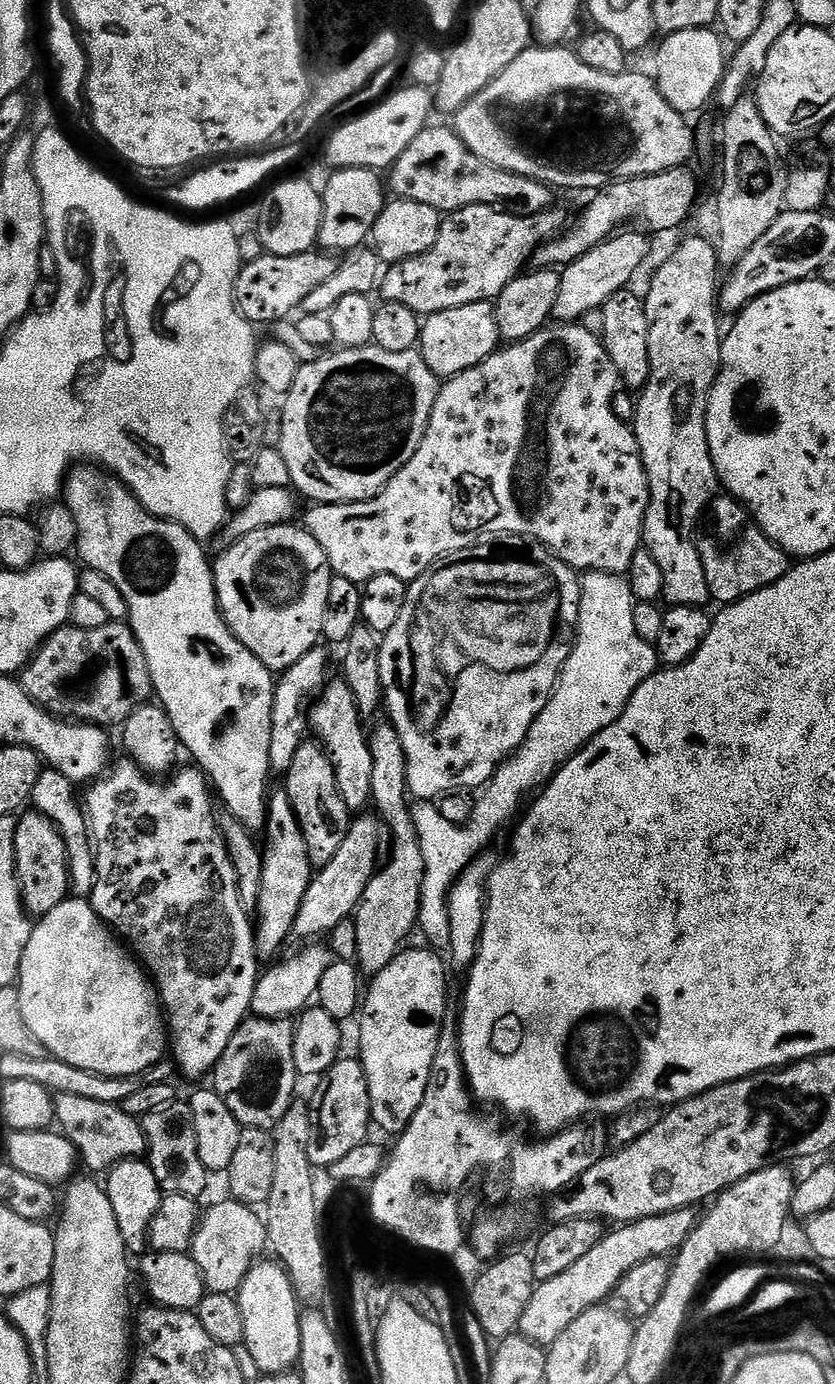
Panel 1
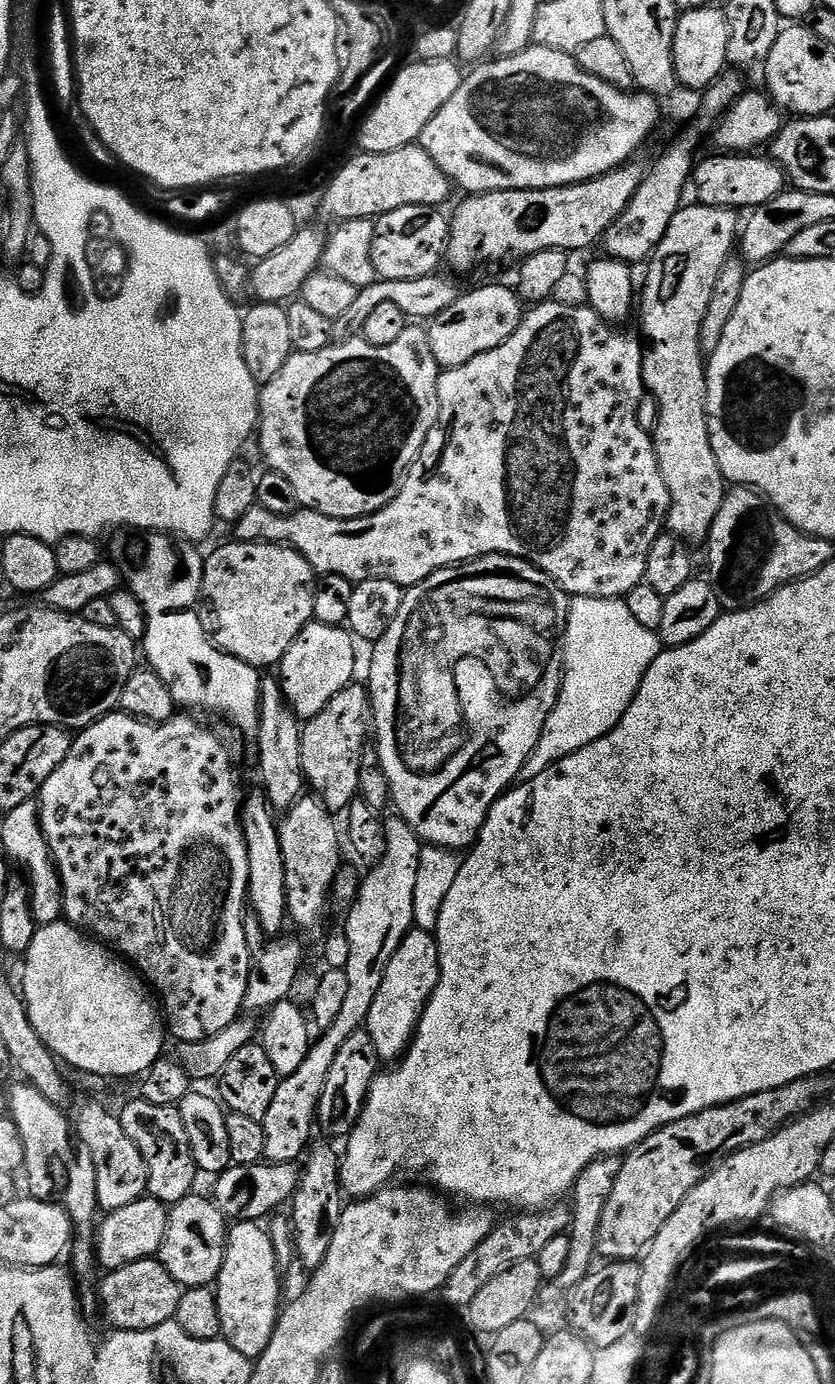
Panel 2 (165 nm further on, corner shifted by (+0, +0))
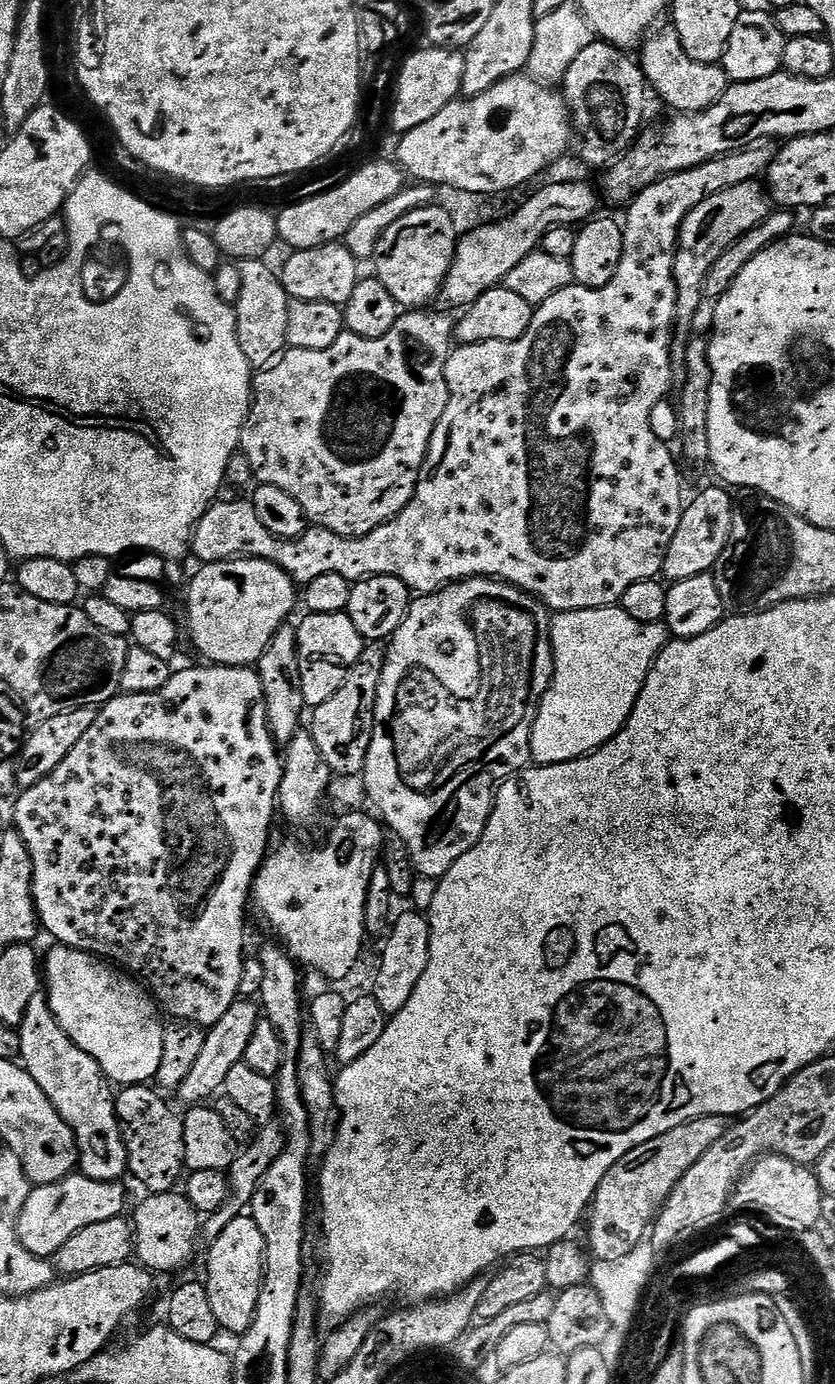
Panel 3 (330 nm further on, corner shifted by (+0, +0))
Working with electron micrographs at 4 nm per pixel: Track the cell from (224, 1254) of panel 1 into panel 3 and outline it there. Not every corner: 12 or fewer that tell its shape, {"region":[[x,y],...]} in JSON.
{"region":[[183,1191],[145,1195],[134,1256],[153,1273],[180,1268],[202,1240]]}

